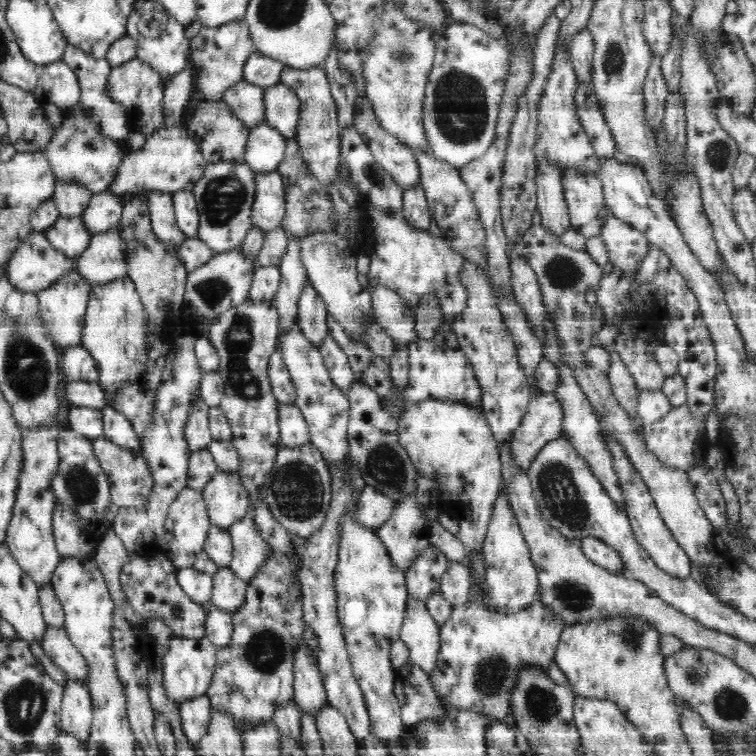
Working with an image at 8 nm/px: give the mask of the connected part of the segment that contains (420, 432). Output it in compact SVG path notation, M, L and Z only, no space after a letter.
M434 399L411 402L407 412L399 420L397 432L400 445L418 475L428 477L437 484L439 505L448 502L462 504L458 538L466 552L464 563L469 567L470 577L474 576L474 567L467 560L472 555L482 554L496 498L504 486L500 450L496 439L492 437L484 410Z

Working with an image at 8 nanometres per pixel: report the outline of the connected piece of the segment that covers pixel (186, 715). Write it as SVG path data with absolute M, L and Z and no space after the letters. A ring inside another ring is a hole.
M202 695L179 703L179 707L184 735L196 748L200 738L208 732L208 724L212 716L211 700L207 695Z

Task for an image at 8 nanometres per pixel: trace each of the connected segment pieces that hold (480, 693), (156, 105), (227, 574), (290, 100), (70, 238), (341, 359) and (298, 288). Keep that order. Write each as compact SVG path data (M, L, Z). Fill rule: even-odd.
M469 599L466 604L454 606L450 618L444 622L444 626L439 627L440 650L435 669L431 672L431 682L439 698L444 698L450 709L477 712L489 716L492 722L513 725L510 692L517 686L518 672L522 672L522 668L535 668L549 674L550 662L555 656L562 630L563 623L555 615L548 615L548 608L539 599L534 600L528 608L508 615L491 611L482 603Z
M135 57L121 66L112 68L106 91L114 101L124 105L129 130L142 132L147 136L167 125L160 108L164 98L164 79L150 65L138 58Z
M219 567L212 575L210 603L226 612L234 613L246 602L246 584L237 578L230 567Z
M280 82L264 88L264 104L264 122L287 139L295 138L302 107L298 95L288 85Z
M60 217L54 226L42 231L56 249L76 259L91 243L93 232L84 225L82 217Z
M329 332L320 348L331 383L342 392L348 392L350 386L356 382L357 378L352 367L349 365L347 354L344 354L341 346L336 344L336 341L330 336Z
M295 236L288 238L288 248L280 258L278 268L280 284L273 301L279 316L279 339L296 325L299 299L303 294L304 284L308 282L307 271L301 262L301 242Z

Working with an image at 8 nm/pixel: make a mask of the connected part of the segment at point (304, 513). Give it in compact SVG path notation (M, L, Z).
M310 442L304 447L288 449L282 446L276 454L277 460L272 468L272 485L268 486L263 499L268 503L268 508L273 517L287 530L288 535L294 534L308 539L312 534L320 530L327 517L332 498L332 475L328 463L324 461L322 453Z

